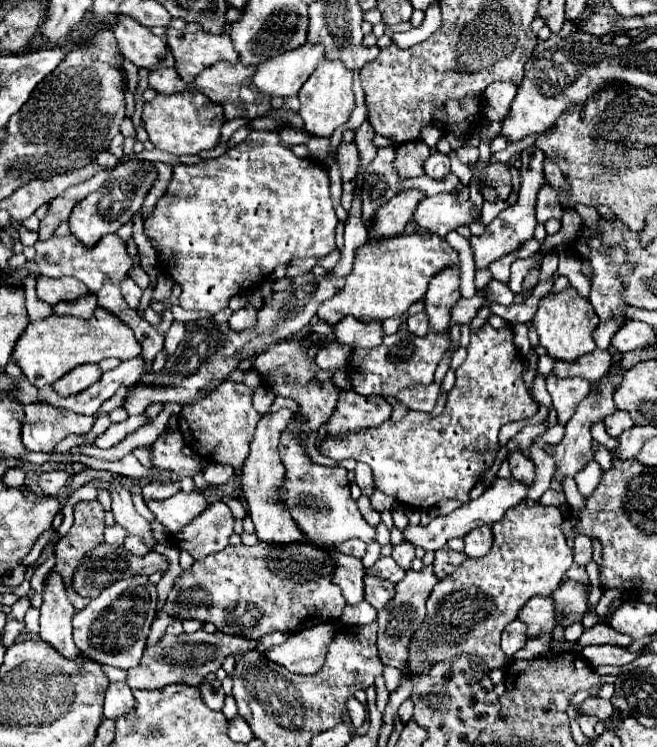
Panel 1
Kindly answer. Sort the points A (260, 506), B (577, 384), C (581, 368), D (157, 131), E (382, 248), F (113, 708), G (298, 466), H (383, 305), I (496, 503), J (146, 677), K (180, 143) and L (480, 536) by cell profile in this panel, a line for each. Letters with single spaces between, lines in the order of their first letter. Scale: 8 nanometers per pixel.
A
B
C
D K
E H
F
G
I
J
L

